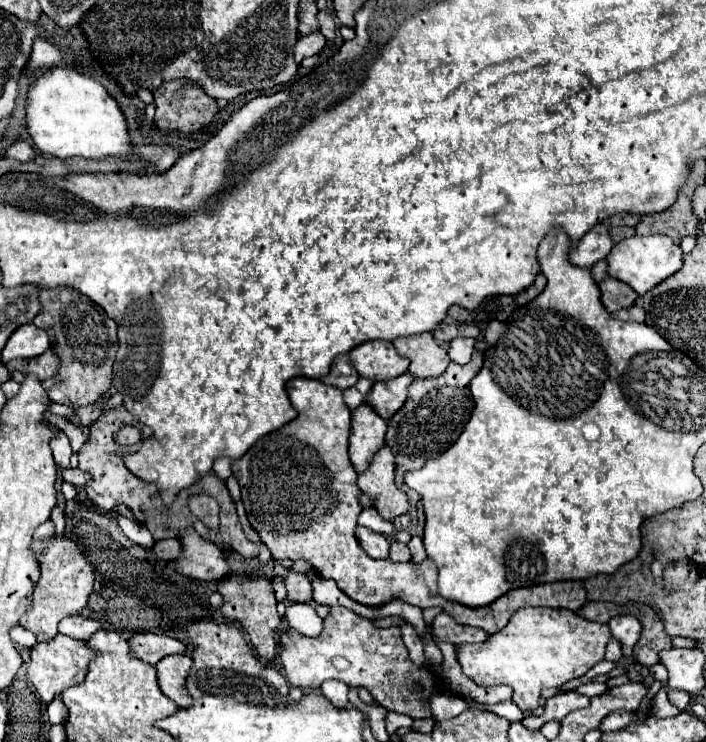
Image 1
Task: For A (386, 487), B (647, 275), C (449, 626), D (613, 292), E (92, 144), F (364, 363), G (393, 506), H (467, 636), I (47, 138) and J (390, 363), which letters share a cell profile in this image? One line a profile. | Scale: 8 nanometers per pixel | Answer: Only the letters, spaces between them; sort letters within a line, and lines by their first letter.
A G
B
C H
D
E I
F J

